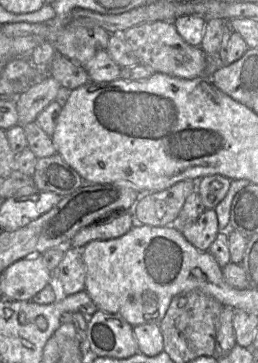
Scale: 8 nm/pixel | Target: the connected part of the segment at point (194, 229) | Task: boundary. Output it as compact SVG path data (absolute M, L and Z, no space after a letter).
M206 209L195 221L180 225L180 231L187 241L200 251L209 251L219 233L217 214Z

